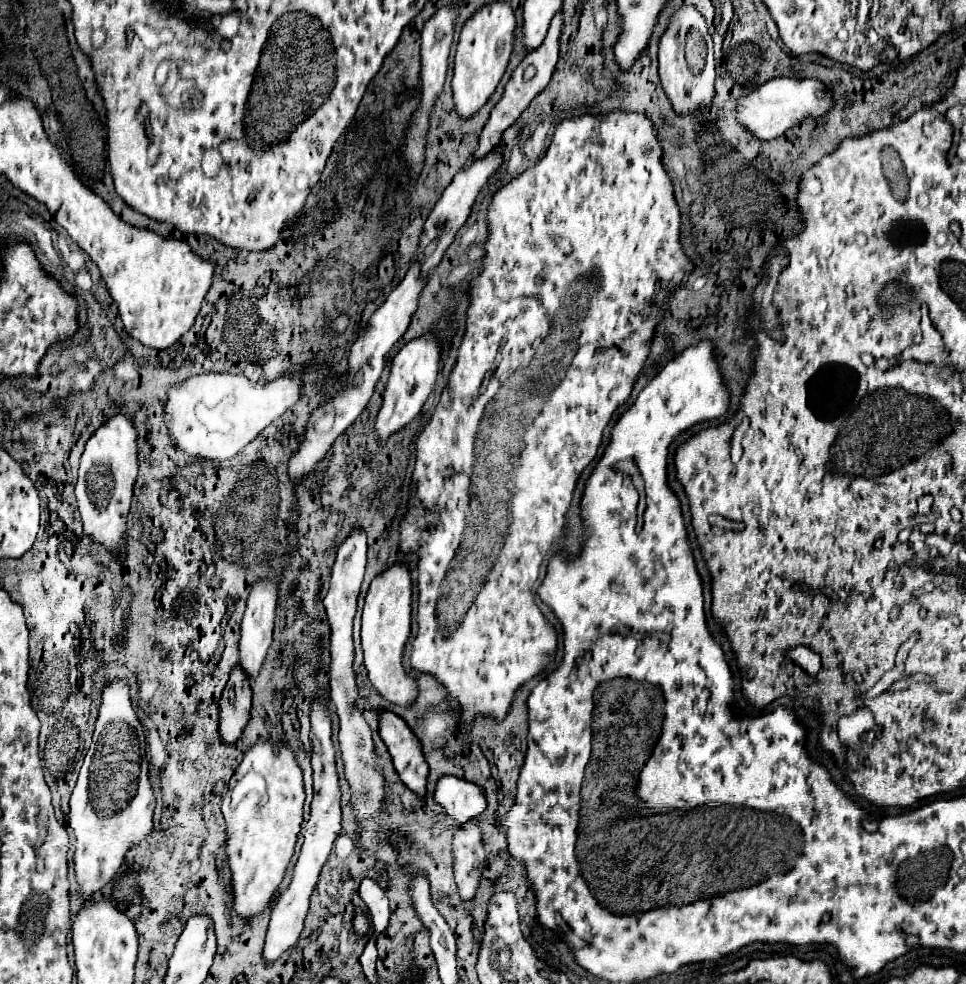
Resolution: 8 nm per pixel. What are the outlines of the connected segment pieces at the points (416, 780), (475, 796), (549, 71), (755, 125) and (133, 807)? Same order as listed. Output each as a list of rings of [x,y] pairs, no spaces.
[[[392,712],[380,714],[380,738],[384,740],[402,784],[416,796],[426,796],[428,764],[418,738],[402,718]]]
[[[442,776],[436,784],[434,798],[458,824],[466,824],[466,820],[478,818],[486,810],[484,790],[456,776]]]
[[[558,12],[558,14],[554,16],[552,24],[550,24],[550,30],[548,30],[548,36],[546,36],[544,44],[538,46],[538,48],[534,48],[534,50],[530,50],[530,52],[526,54],[526,58],[520,62],[520,66],[514,70],[510,82],[506,84],[506,90],[504,90],[502,100],[494,106],[494,110],[492,110],[492,114],[490,114],[490,118],[488,118],[488,122],[486,122],[486,126],[484,126],[484,130],[482,130],[482,140],[478,142],[478,148],[476,148],[476,152],[474,152],[474,158],[486,156],[488,152],[492,152],[492,150],[500,144],[502,132],[518,120],[518,116],[528,108],[528,104],[530,104],[530,102],[548,86],[548,82],[552,80],[552,74],[554,74],[554,70],[556,70],[556,62],[558,62],[558,42],[560,42],[560,34],[562,34],[562,22],[564,22],[564,16],[562,16],[562,12]]]
[[[772,78],[764,82],[758,90],[740,96],[736,100],[734,116],[736,122],[750,132],[754,140],[766,142],[780,138],[788,128],[792,128],[796,122],[800,122],[806,116],[820,116],[824,114],[832,104],[830,92],[820,84],[818,80],[794,80],[794,78]]]
[[[126,682],[108,684],[102,690],[102,706],[96,720],[96,730],[92,736],[92,746],[84,758],[80,768],[74,792],[70,796],[70,810],[66,814],[66,824],[72,828],[76,836],[76,852],[74,852],[74,872],[78,880],[78,896],[82,904],[94,900],[96,894],[112,880],[118,868],[124,862],[126,852],[140,844],[152,832],[152,810],[156,798],[148,782],[148,758],[144,750],[144,732],[138,722],[138,716],[130,704]]]

